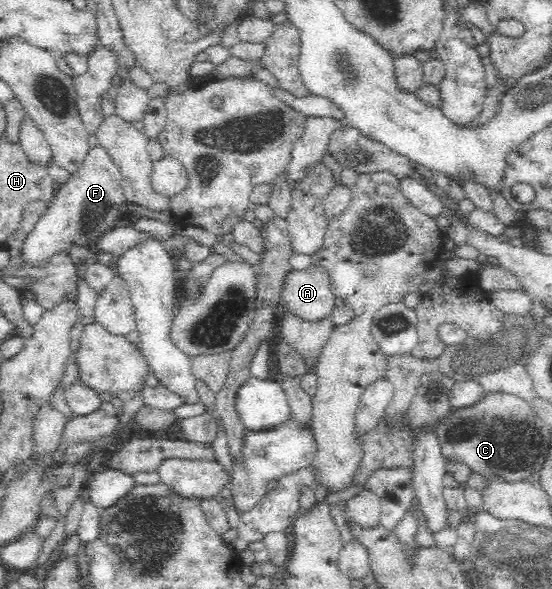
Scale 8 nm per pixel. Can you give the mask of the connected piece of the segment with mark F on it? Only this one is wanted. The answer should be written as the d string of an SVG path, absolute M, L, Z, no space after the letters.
M92 142L82 166L54 194L45 216L25 241L25 260L31 264L48 262L56 252L68 252L74 241L91 247L94 241L115 227L122 216L121 204L128 202L121 189L122 175L107 150Z

